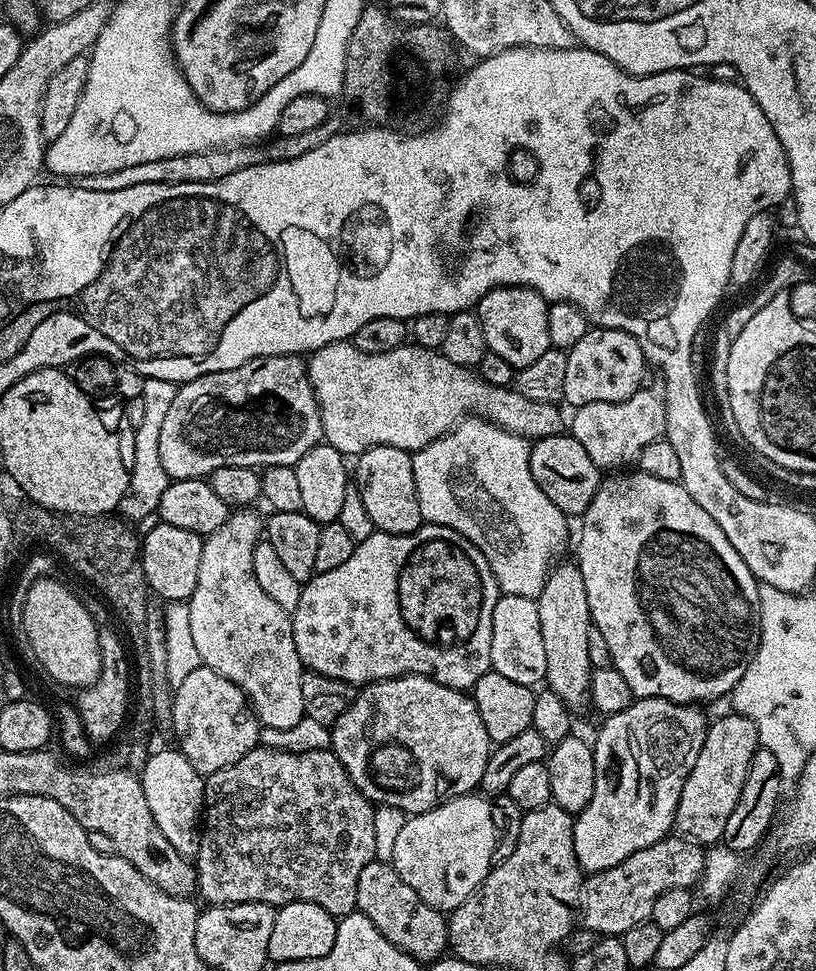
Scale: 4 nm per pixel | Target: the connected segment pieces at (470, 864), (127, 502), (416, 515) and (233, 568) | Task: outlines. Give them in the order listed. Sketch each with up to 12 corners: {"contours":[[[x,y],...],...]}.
{"contours":[[[492,800],[409,815],[391,865],[445,914],[494,861]],[[145,379],[134,428],[134,466],[121,517],[158,512],[169,484],[158,434],[176,397]],[[398,446],[360,453],[354,483],[386,534],[422,521],[412,453]],[[262,520],[205,539],[186,601],[199,663],[263,727],[304,717],[291,615],[262,594]]]}

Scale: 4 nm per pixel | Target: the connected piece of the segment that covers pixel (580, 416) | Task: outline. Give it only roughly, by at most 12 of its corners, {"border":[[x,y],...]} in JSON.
{"border":[[647,390],[590,402],[570,435],[590,462],[620,470],[664,436],[663,399]]}

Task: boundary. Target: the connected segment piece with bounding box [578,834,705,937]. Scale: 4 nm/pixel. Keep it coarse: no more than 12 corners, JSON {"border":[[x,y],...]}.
{"border":[[679,834],[591,873],[579,919],[623,937],[658,894],[691,889],[705,849]]}

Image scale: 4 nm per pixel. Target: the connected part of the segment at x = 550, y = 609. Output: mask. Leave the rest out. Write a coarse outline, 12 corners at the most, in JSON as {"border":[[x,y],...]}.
{"border":[[557,563],[534,601],[546,688],[589,703],[593,622],[575,563]]}

